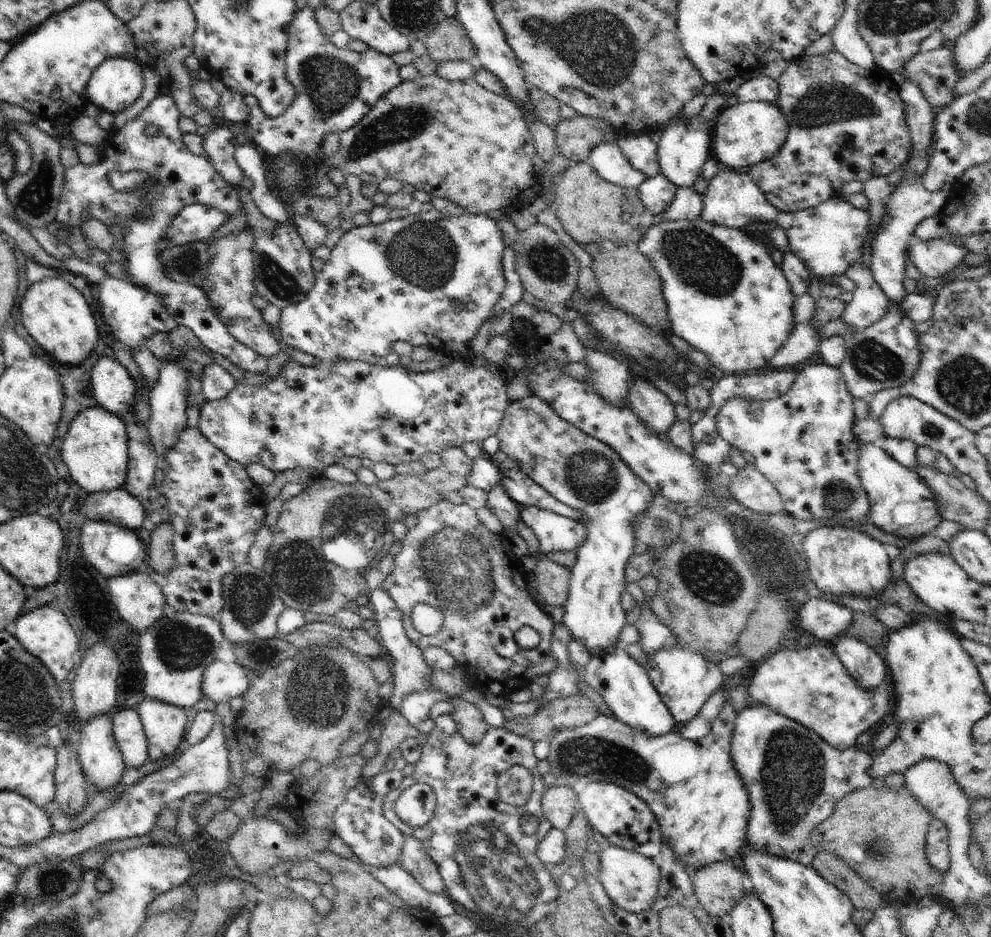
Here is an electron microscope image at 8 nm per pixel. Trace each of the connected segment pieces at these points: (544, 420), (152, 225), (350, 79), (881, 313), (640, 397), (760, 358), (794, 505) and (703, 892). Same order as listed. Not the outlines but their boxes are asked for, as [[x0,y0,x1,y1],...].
[[495,394,655,656],[56,95,268,374],[244,6,402,198],[840,261,890,331],[628,378,676,437],[639,218,796,374],[716,363,870,524],[689,862,749,919]]

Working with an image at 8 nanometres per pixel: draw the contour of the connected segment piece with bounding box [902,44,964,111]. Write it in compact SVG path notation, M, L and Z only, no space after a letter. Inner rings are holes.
M945 44L933 51L916 53L902 68L906 80L920 86L924 98L937 110L956 97L956 82L964 77L954 68L953 45Z

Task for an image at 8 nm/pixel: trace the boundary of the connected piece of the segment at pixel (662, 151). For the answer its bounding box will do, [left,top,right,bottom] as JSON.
[657,116,713,188]

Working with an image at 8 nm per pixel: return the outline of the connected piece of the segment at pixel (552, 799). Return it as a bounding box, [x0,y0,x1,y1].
[542,786,580,831]

